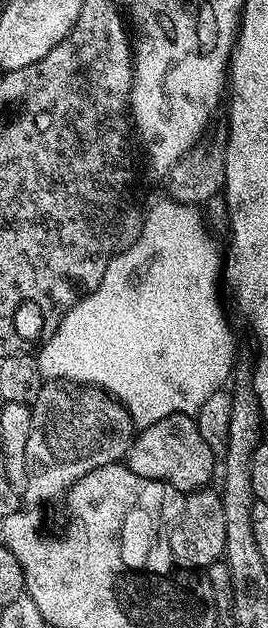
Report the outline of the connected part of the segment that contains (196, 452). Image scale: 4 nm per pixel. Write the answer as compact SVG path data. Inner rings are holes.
M174 415L171 419L161 419L150 427L143 427L131 442L128 452L128 466L132 473L144 479L155 479L174 487L181 493L189 493L205 488L210 478L215 478L215 452L200 437L197 422L188 415ZM130 459L130 460L129 460Z

